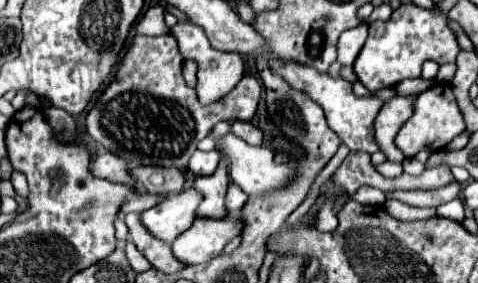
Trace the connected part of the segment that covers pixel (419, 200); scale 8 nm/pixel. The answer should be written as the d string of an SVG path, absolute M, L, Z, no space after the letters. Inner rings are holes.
M453 182L449 186L443 188L435 188L435 190L395 190L395 192L387 192L387 200L401 200L409 206L433 206L437 208L443 202L449 202L453 198L459 196L459 182Z

